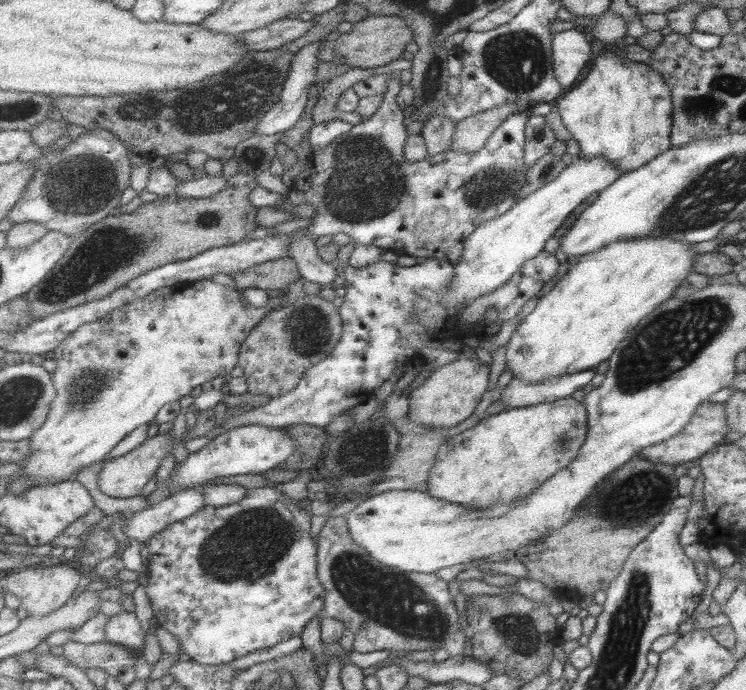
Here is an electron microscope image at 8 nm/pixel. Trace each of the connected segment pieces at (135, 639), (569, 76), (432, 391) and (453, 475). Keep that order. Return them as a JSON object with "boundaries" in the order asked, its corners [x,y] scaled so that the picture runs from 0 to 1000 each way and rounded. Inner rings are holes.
{"boundaries":[[[[165,886],[146,897],[141,909],[141,929],[165,935],[186,948],[194,936],[194,919],[181,887]]],[[[779,41],[741,48],[740,90],[743,112],[755,128],[771,122],[779,101],[791,91],[791,57]]],[[[621,504],[610,523],[586,533],[563,561],[550,570],[548,609],[562,616],[607,620],[623,606],[629,606],[639,583],[645,580],[645,571],[653,562],[653,542],[655,530],[645,528],[629,504]]],[[[765,574],[744,583],[714,586],[705,590],[681,591],[646,606],[629,622],[621,623],[591,645],[578,691],[572,700],[575,716],[631,739],[655,736],[661,730],[680,730],[692,722],[704,720],[709,713],[729,701],[736,690],[757,678],[776,655],[787,626],[784,586]]]]}

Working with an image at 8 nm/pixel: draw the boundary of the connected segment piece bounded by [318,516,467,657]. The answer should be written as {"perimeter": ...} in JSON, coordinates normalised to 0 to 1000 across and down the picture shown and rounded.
{"perimeter":[[[464,748],[442,751],[426,774],[428,838],[438,855],[436,887],[444,896],[460,899],[465,912],[475,917],[471,942],[479,945],[503,945],[503,942],[575,942],[582,936],[597,939],[602,951],[614,951],[626,932],[621,913],[613,916],[613,884],[602,846],[584,835],[583,830],[543,829],[535,822],[516,820],[505,809],[497,806],[487,791],[475,783]]]}

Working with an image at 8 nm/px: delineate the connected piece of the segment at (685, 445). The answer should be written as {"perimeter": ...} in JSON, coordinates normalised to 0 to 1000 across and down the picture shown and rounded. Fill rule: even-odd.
{"perimeter":[[[945,580],[934,587],[926,607],[916,616],[916,620],[908,629],[859,651],[855,658],[862,661],[865,667],[875,670],[875,672],[897,672],[897,675],[905,677],[942,661],[953,649],[957,649],[964,639],[969,638],[975,626],[977,626],[977,617],[972,612],[972,586]]]}

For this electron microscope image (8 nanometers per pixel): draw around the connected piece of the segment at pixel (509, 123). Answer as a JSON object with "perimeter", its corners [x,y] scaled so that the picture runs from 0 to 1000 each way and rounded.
{"perimeter":[[[529,109],[529,112],[524,112],[520,117],[516,145],[511,148],[508,159],[497,171],[472,183],[468,191],[454,196],[445,207],[441,207],[433,216],[426,216],[420,220],[412,232],[405,235],[405,248],[398,255],[398,259],[395,259],[395,274],[403,275],[412,284],[412,294],[420,296],[424,300],[424,310],[418,316],[414,316],[420,322],[410,330],[410,336],[418,341],[420,346],[461,338],[471,343],[479,357],[505,357],[507,359],[528,365],[532,371],[582,372],[610,384],[614,383],[614,371],[619,370],[619,359],[623,357],[626,342],[630,342],[630,338],[638,333],[645,325],[651,325],[662,319],[666,313],[682,306],[682,301],[688,301],[692,293],[697,290],[696,284],[690,284],[690,280],[696,277],[696,272],[704,264],[704,251],[709,245],[704,241],[704,235],[701,235],[701,216],[704,216],[704,178],[706,177],[710,158],[701,155],[693,164],[684,165],[680,171],[676,171],[674,177],[666,183],[658,193],[658,197],[650,204],[647,214],[637,220],[613,220],[607,219],[607,214],[602,214],[601,219],[594,219],[587,225],[572,226],[564,235],[548,236],[546,235],[546,226],[543,226],[543,210],[546,210],[546,201],[548,201],[550,193],[542,178],[543,157],[538,157],[532,151],[532,136],[535,133],[538,133],[538,110]]]}

